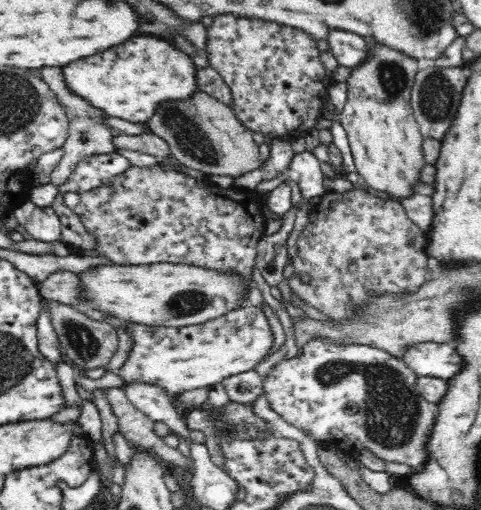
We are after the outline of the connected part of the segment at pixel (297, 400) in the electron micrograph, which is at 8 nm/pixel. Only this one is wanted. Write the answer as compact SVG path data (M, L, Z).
M309 341L301 356L283 358L273 365L264 378L264 391L269 407L287 423L314 439L319 447L333 447L345 455L371 451L385 462L422 468L431 452L426 448L437 407L417 392L417 375L401 361L385 351L367 345L335 347L329 341Z

